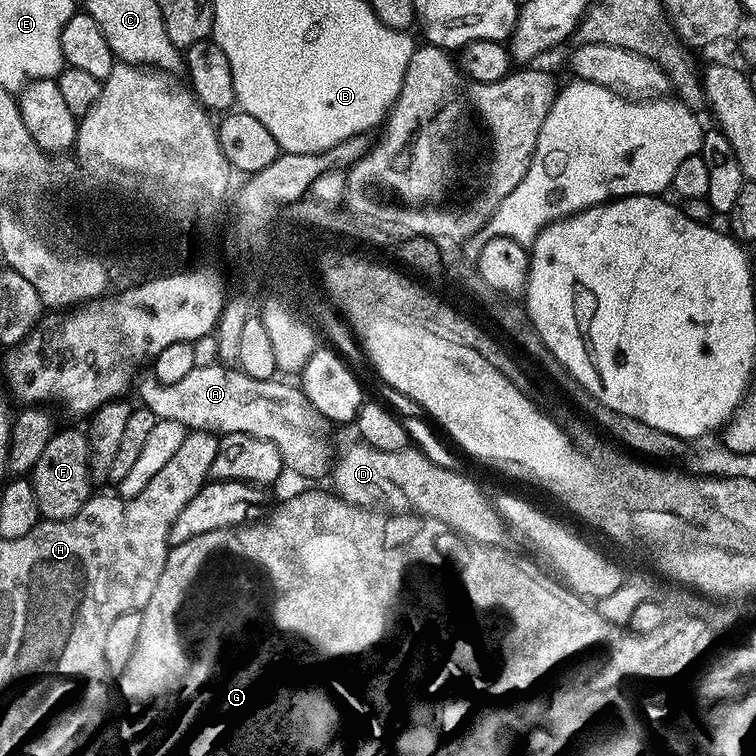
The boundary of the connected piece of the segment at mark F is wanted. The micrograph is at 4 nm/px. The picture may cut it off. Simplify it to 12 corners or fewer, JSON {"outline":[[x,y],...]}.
{"outline":[[57,431],[30,479],[43,519],[78,514],[94,492],[87,435]]}

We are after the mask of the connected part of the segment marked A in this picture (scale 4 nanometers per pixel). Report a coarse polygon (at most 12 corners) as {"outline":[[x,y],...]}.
{"outline":[[217,362],[139,403],[186,430],[250,434],[327,477],[326,421],[299,386]]}

